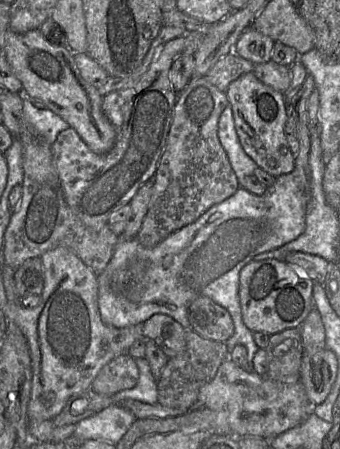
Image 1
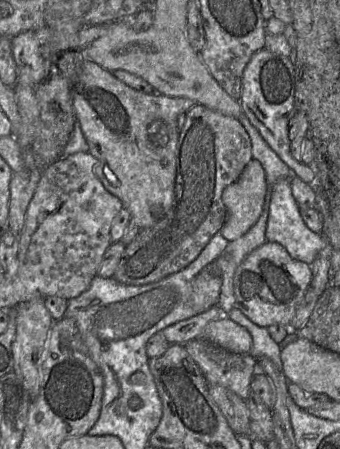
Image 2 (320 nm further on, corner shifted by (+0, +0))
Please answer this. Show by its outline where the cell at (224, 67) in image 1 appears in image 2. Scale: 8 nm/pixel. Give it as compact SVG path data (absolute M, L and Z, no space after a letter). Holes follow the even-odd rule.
M87 58L74 82L72 102L89 152L95 158L96 176L122 202L140 229L153 226L174 199L178 117L196 103L184 97L139 92Z

